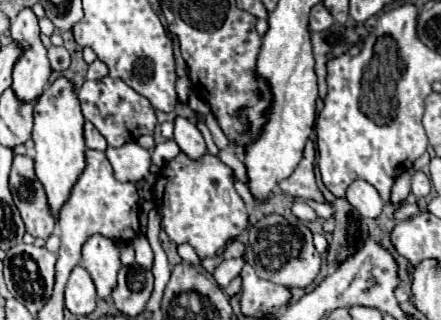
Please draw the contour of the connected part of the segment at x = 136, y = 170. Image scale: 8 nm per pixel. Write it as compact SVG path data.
M128 142L120 148L108 146L106 156L114 168L116 180L120 182L140 182L148 176L148 168L152 164L150 152L136 142Z

